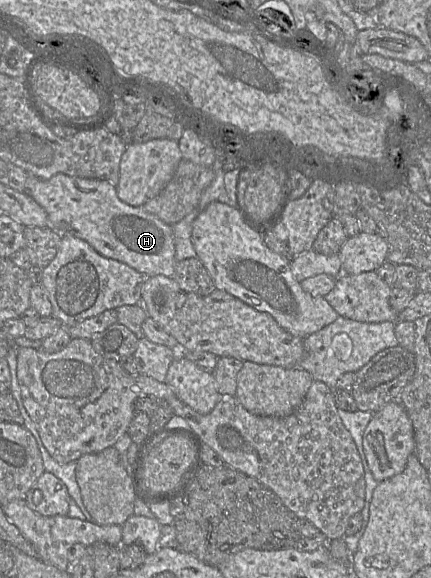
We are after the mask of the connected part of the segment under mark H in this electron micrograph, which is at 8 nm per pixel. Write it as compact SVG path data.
M61 173L50 179L29 175L25 191L46 211L48 227L51 229L62 235L72 235L88 242L102 256L123 262L142 275L172 277L176 264L172 225L146 212L142 206L131 206L121 201L116 186L109 181L72 177Z

